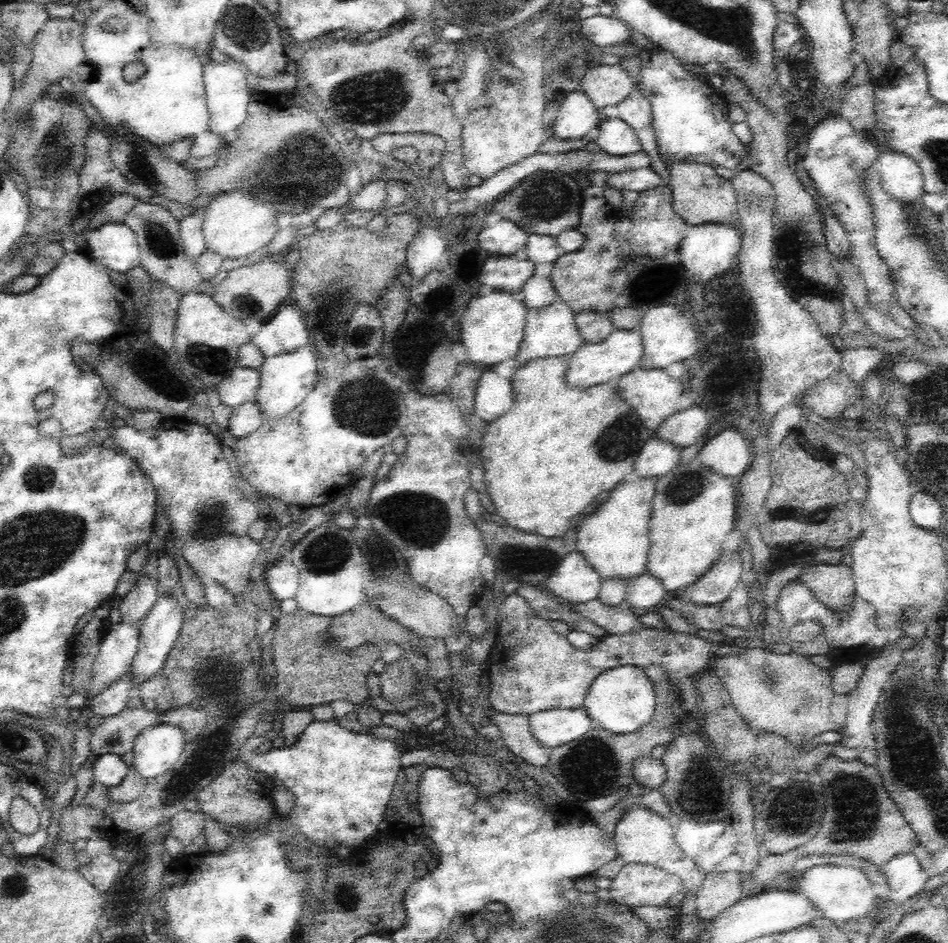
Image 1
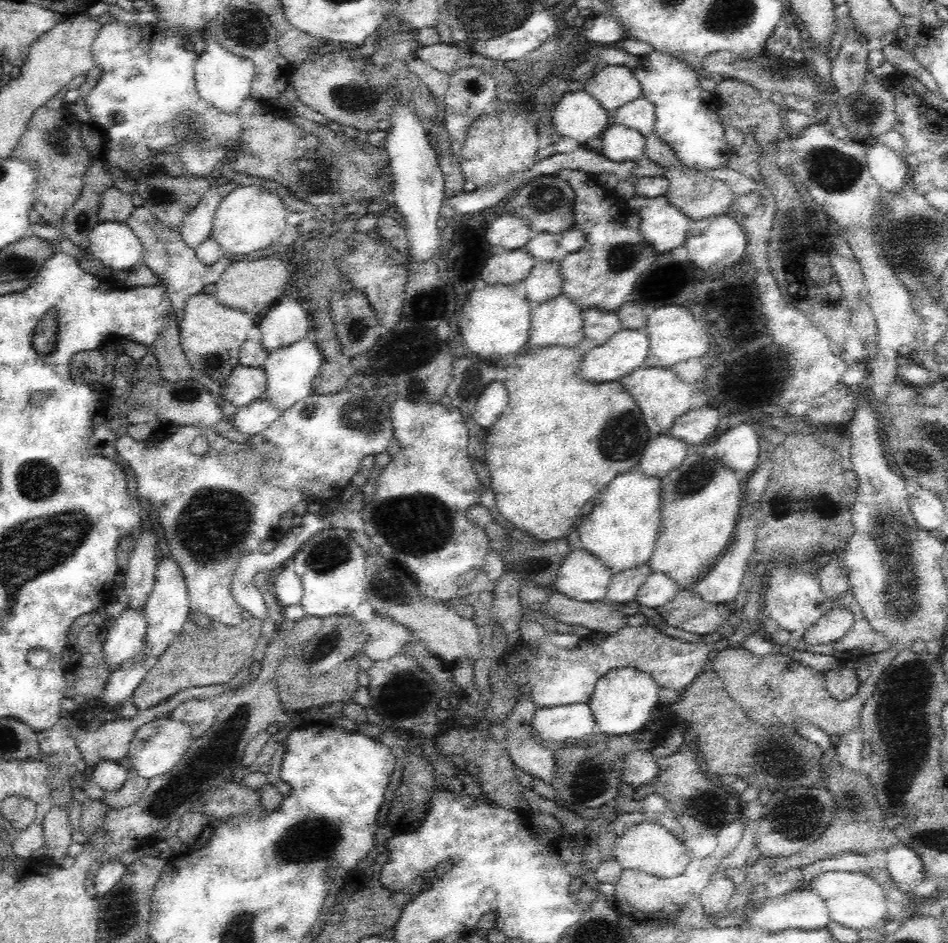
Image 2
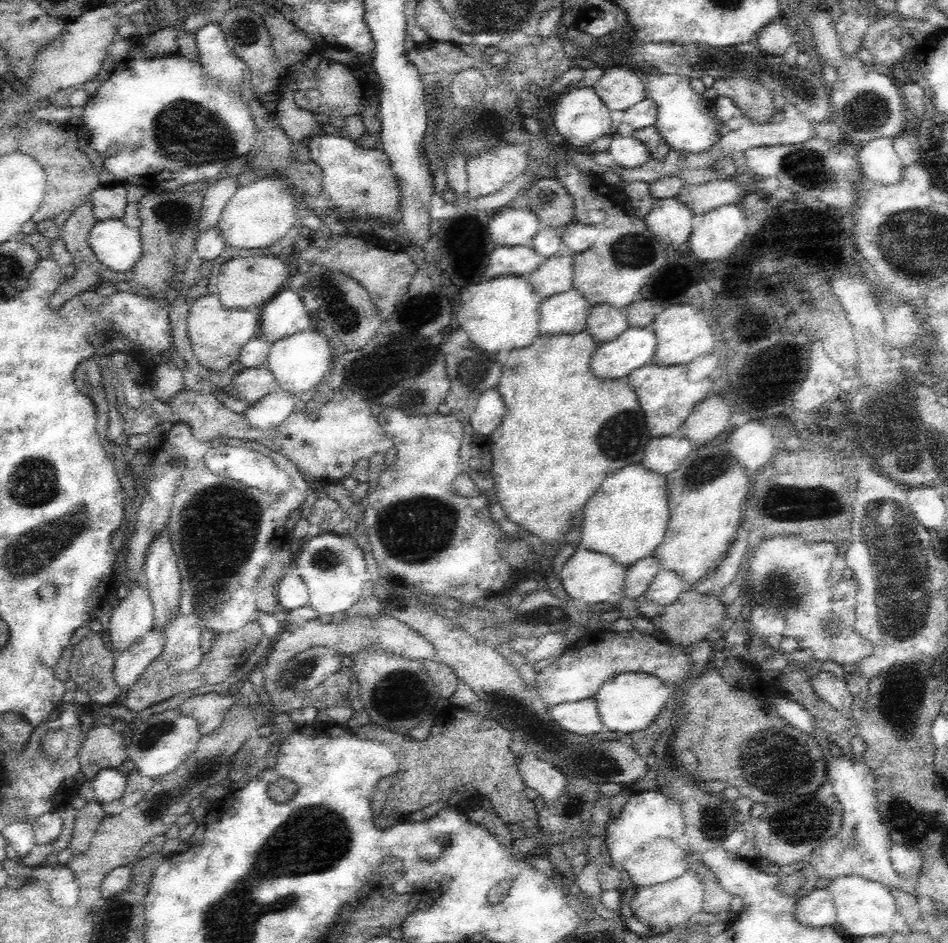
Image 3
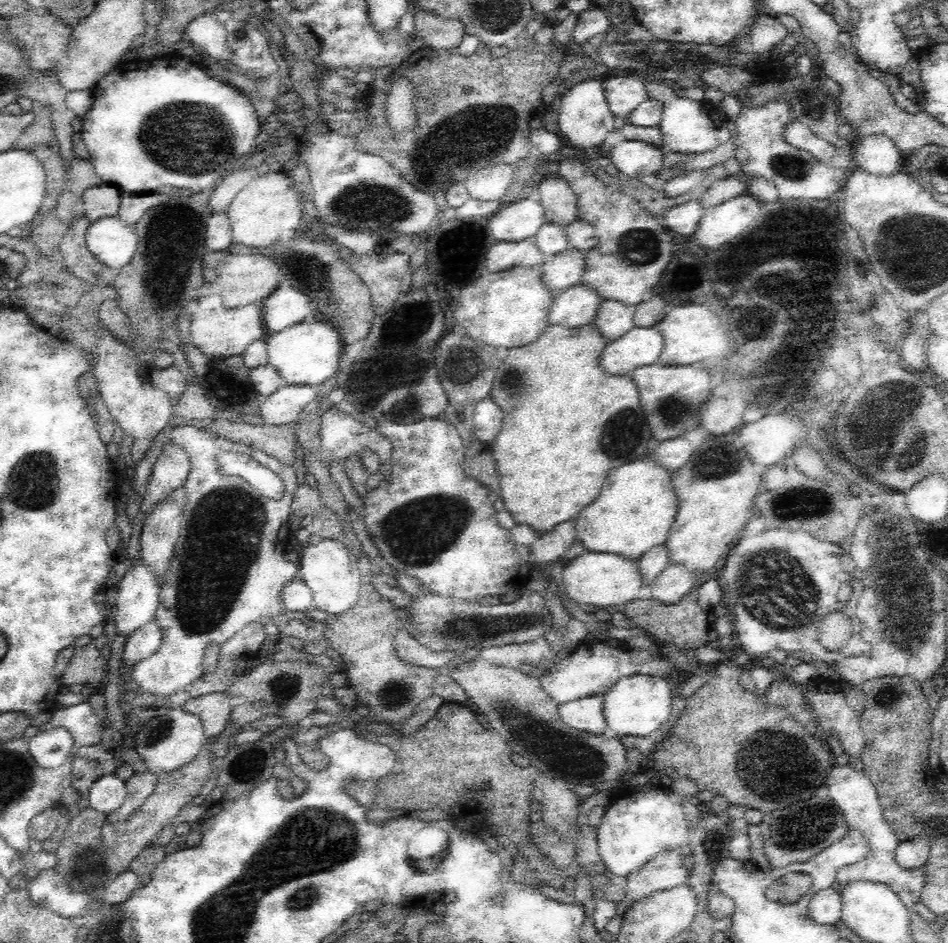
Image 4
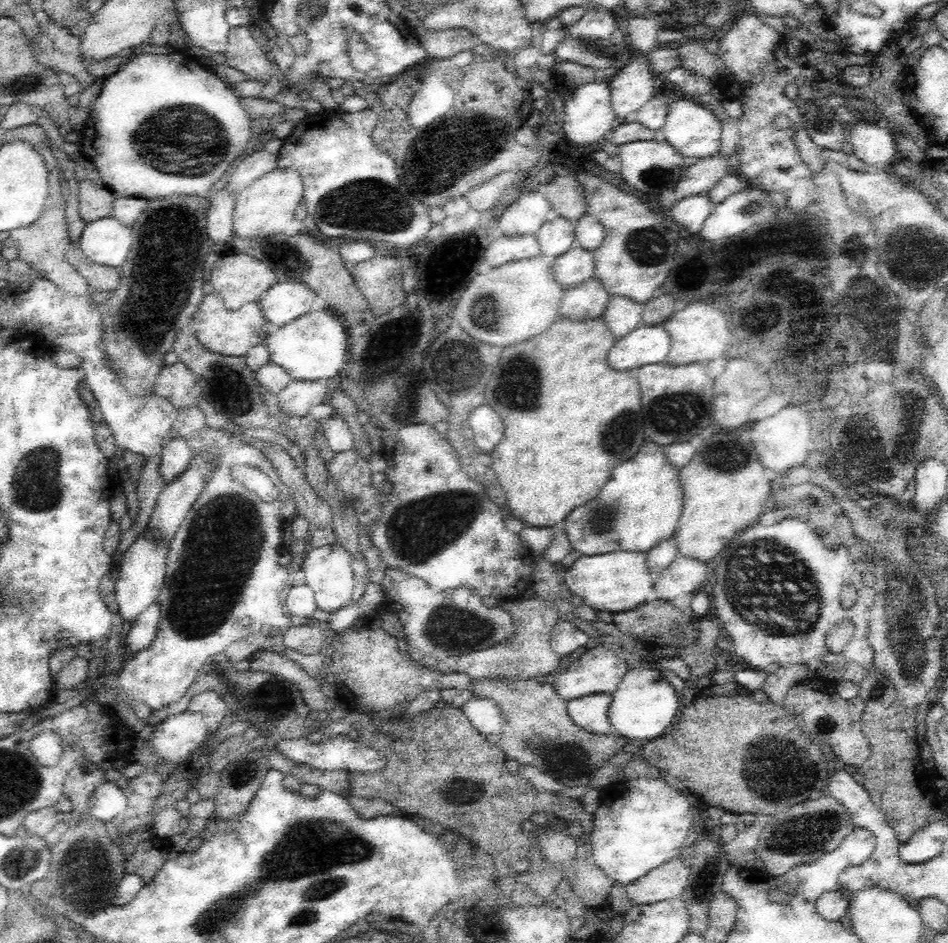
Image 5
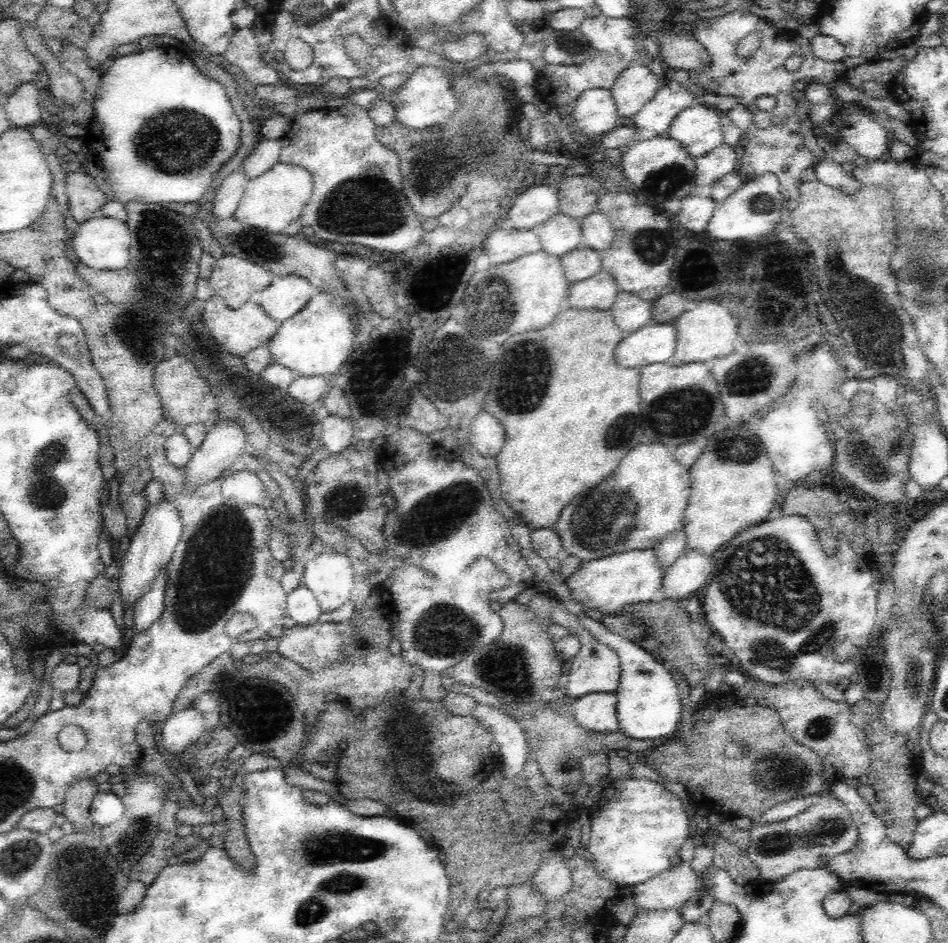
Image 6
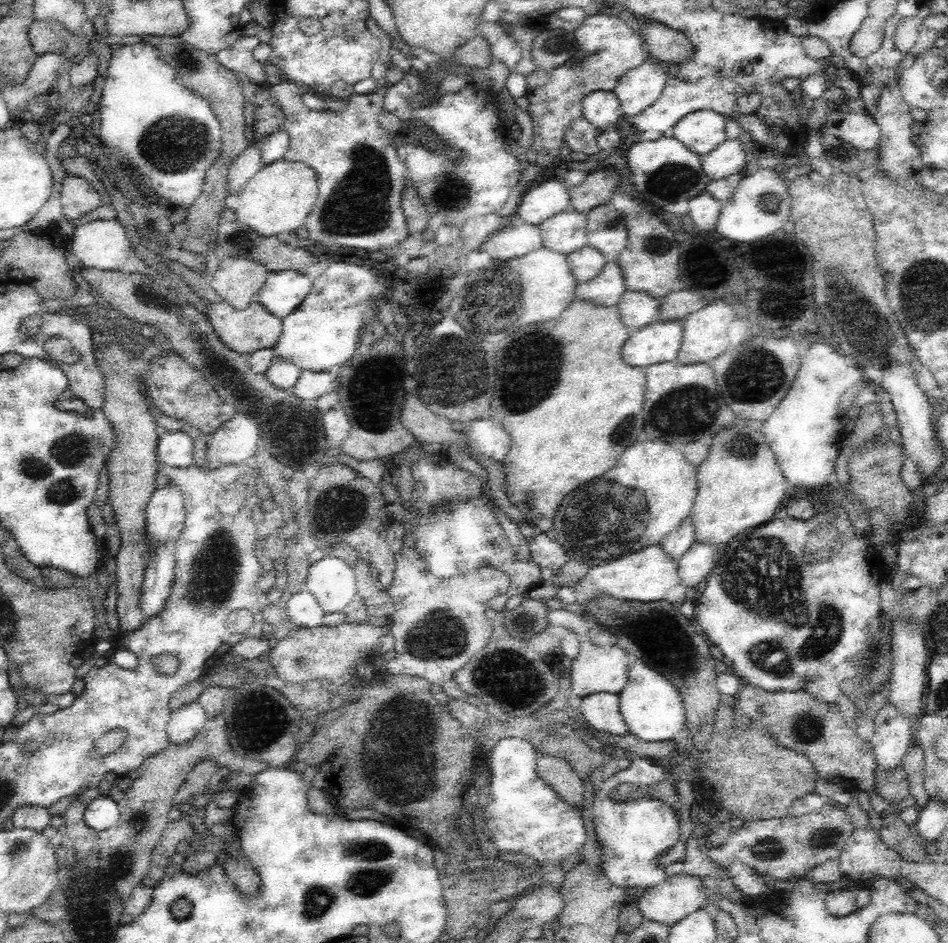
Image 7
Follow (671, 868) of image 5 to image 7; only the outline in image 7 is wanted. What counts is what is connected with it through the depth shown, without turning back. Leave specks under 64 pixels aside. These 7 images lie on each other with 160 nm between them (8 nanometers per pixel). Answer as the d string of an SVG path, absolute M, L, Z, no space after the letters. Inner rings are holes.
M682 872L665 877L656 886L646 888L637 905L645 920L670 927L680 919L696 913L696 910L718 910L706 901L702 879Z

